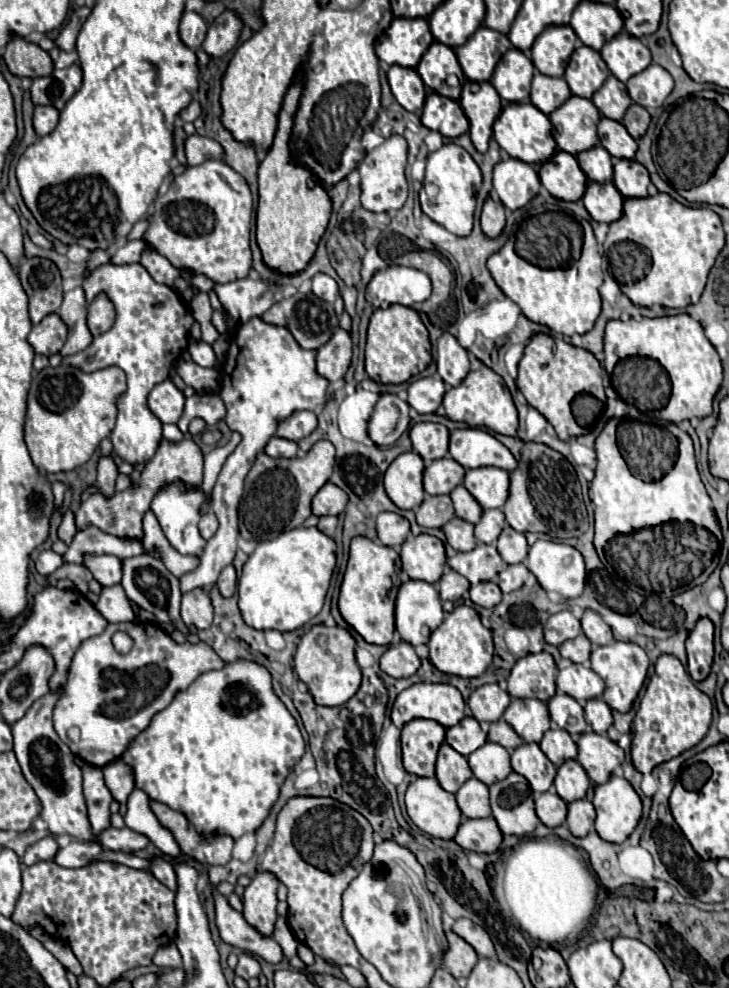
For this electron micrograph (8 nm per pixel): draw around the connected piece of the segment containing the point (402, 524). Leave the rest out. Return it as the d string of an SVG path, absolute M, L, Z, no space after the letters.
M380 512L376 518L376 532L384 546L398 548L410 534L410 524L404 516L394 512Z

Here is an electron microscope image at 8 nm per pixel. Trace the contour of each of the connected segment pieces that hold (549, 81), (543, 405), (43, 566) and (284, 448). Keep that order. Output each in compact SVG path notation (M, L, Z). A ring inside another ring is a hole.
M540 72L534 74L530 102L540 112L550 114L550 112L558 110L570 96L572 96L572 92L564 78L552 78L552 76L544 76Z
M536 334L526 346L524 356L518 364L516 384L520 392L524 394L524 398L528 400L528 404L536 408L554 426L560 440L586 434L586 430L582 428L590 426L604 410L604 404L600 400L606 400L606 394L604 394L604 384L602 384L602 368L598 360L588 350L576 348L564 340L556 340L548 334ZM570 402L572 402L572 412L570 412ZM574 418L578 424L574 424Z
M44 550L44 552L40 552L40 556L36 558L36 570L38 570L40 574L44 574L44 576L52 574L52 572L58 570L62 564L64 564L64 562L62 562L62 556L56 554L56 552L52 552L52 550Z
M278 436L270 438L270 442L266 444L264 452L270 456L270 458L294 458L296 456L296 442L290 442L290 440L282 440Z

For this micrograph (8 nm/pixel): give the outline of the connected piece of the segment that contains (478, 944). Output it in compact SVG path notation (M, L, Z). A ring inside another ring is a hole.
M460 918L454 922L452 930L462 936L476 952L478 956L486 956L486 958L496 958L496 952L494 952L494 944L488 936L488 932L484 928L480 928L478 924L474 924L472 920L466 920L466 918Z

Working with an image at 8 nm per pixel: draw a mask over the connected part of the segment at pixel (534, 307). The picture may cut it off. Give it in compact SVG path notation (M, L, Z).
M579 220L579 223L583 228L582 253L578 262L568 270L544 270L522 260L515 252L513 235L508 237L506 246L498 254L488 258L488 270L492 272L492 278L500 290L520 306L522 314L536 324L548 326L550 332L562 334L566 338L572 334L590 332L602 308L599 292L603 282L602 256L590 223L586 220Z

